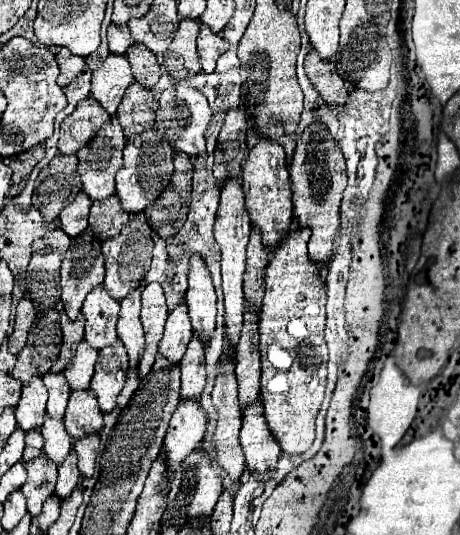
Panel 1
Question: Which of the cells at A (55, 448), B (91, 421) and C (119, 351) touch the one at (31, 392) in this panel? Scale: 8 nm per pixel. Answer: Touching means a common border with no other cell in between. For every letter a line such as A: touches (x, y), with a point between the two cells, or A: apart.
A: touches (43, 421)
B: apart
C: apart

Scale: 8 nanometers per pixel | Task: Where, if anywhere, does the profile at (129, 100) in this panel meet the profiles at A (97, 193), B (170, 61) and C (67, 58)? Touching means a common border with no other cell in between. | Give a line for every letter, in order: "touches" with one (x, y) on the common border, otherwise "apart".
A: touches (121, 127)
B: apart
C: apart

